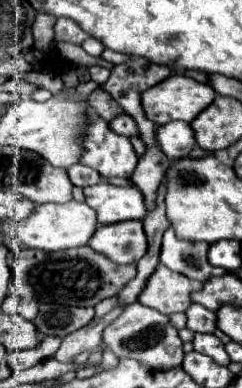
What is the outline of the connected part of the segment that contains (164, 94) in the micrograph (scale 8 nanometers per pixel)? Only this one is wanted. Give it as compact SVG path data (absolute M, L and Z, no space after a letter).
M171 75L167 81L141 93L145 117L155 125L167 121L193 121L215 99L215 91L187 75Z

